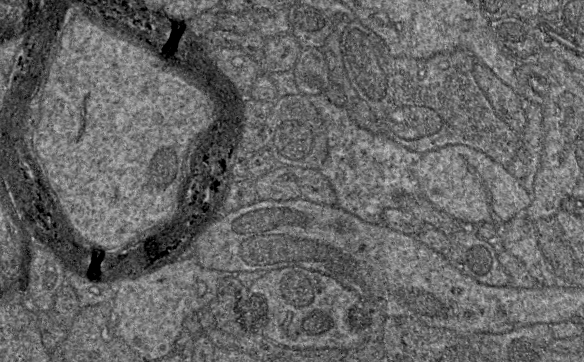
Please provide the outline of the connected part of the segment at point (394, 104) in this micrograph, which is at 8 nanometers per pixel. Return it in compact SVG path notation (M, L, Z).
M356 18L354 21L350 21L348 23L347 27L341 34L341 52L347 77L352 88L356 91L358 96L368 104L371 111L375 114L376 118L382 125L383 133L396 143L422 155L429 151L437 150L448 145L466 145L483 152L506 169L514 159L517 150L521 146L520 135L515 133L501 118L496 115L490 101L480 89L474 77L474 66L476 59L469 51L464 49L455 49L450 52L437 53L427 59L413 59L393 56L383 40L372 30L362 25L362 23Z

